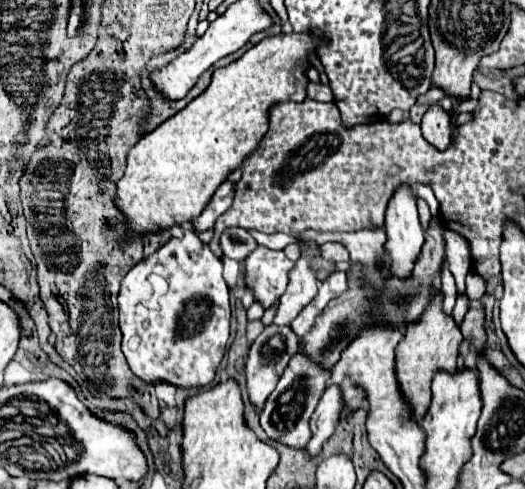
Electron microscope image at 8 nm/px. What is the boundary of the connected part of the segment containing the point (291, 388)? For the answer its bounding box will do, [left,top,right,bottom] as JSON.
[260,353,330,449]

